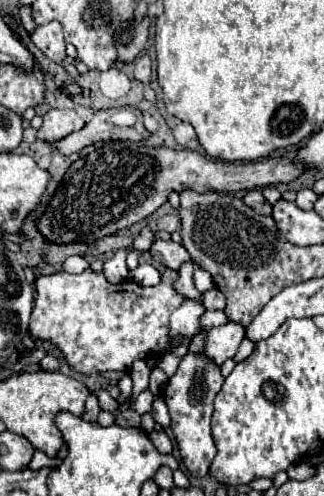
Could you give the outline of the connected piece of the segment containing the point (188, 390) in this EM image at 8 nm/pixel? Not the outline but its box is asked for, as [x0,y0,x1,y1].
[163,353,223,477]

